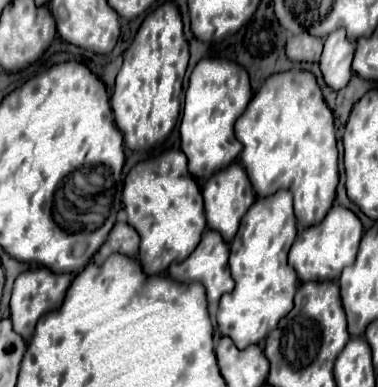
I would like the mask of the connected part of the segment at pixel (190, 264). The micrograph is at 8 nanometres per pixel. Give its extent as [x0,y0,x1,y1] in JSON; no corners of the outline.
[169,230,235,304]

